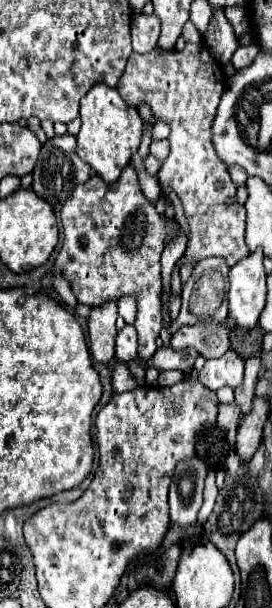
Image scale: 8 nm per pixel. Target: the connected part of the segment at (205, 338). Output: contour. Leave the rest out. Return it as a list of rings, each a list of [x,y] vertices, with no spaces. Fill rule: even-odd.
[[[224,324],[180,326],[172,336],[172,348],[196,348],[204,358],[218,358],[228,350],[228,328]]]

